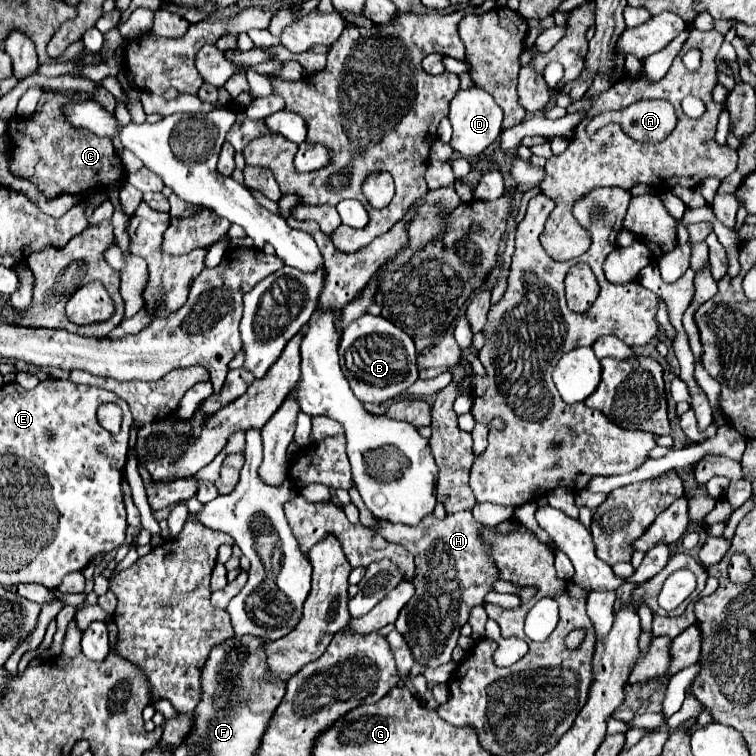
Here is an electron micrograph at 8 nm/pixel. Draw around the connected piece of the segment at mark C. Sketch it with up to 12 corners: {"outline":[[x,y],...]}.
{"outline":[[56,94],[6,128],[10,172],[48,200],[120,190],[112,140]]}

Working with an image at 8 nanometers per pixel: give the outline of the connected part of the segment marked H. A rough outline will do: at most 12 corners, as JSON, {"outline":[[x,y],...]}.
{"outline":[[472,510],[378,534],[416,558],[396,630],[416,662],[452,660],[498,580]]}

